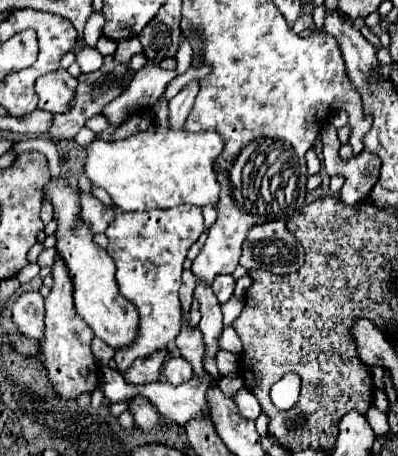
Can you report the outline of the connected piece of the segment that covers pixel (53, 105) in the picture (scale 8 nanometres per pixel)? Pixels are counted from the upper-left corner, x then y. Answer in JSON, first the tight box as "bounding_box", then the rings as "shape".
{"bounding_box":[36,68,78,114],"shape":[[[58,68],[56,72],[48,72],[46,76],[40,76],[36,80],[36,94],[40,96],[38,108],[48,110],[52,114],[66,112],[70,106],[70,100],[74,98],[78,82],[74,76],[68,74],[68,70]]]}

